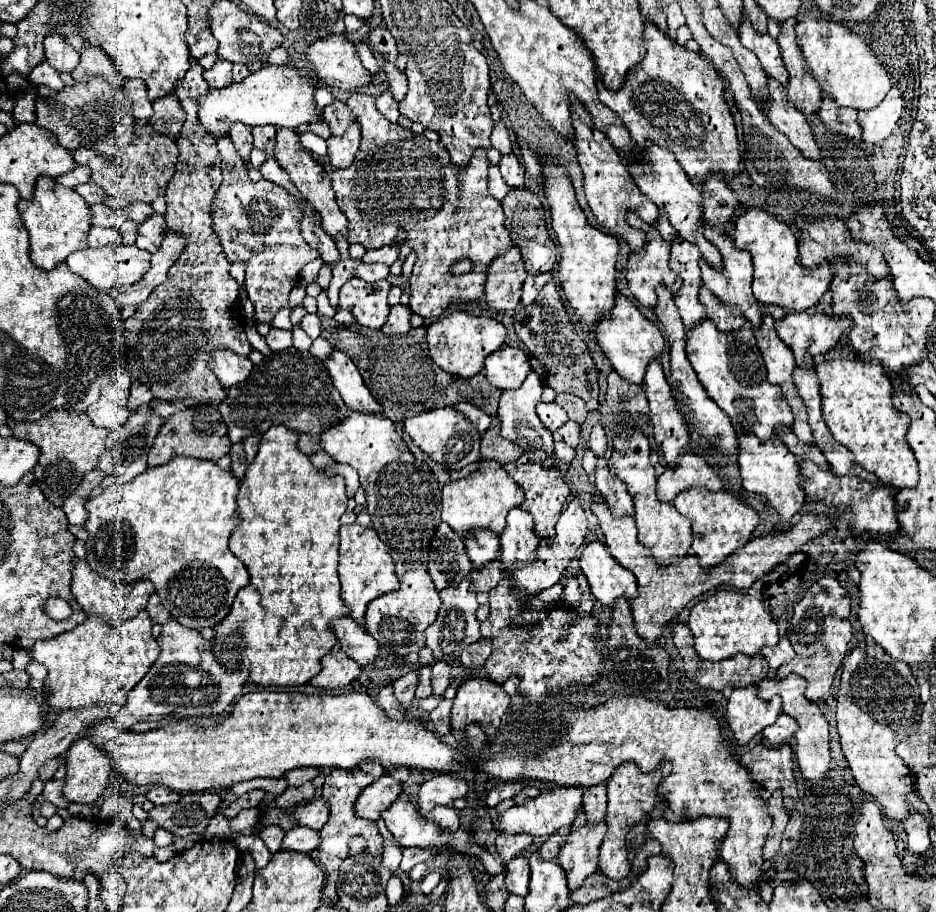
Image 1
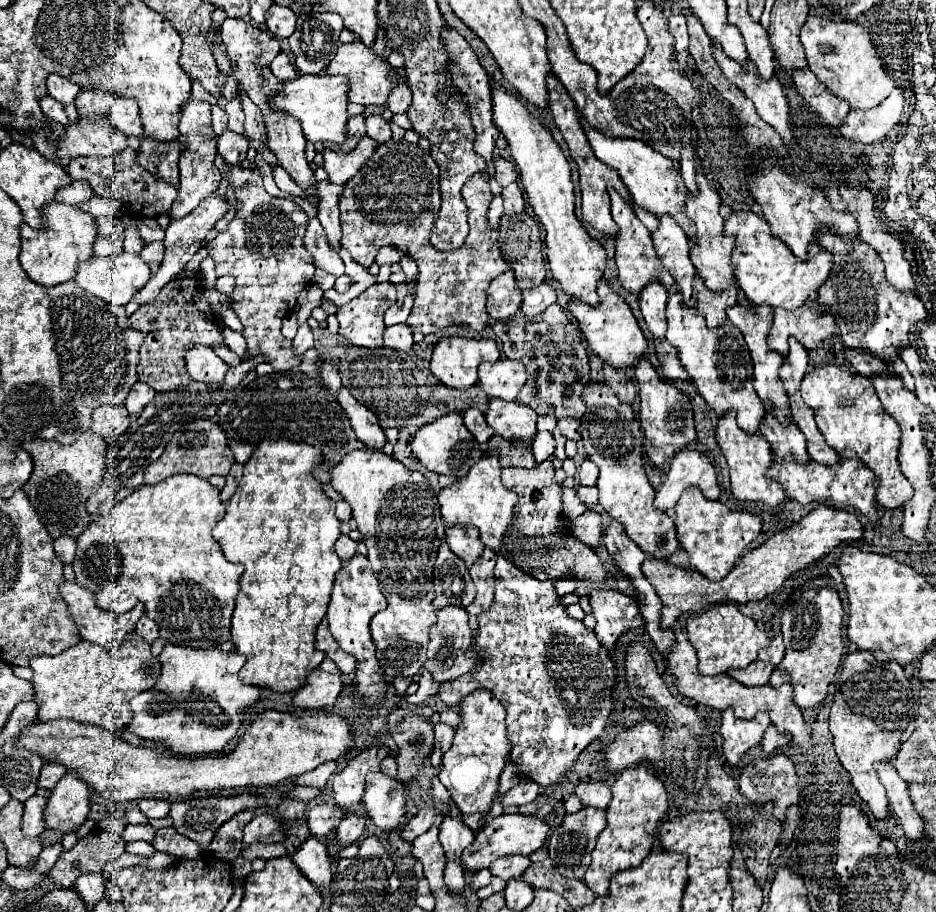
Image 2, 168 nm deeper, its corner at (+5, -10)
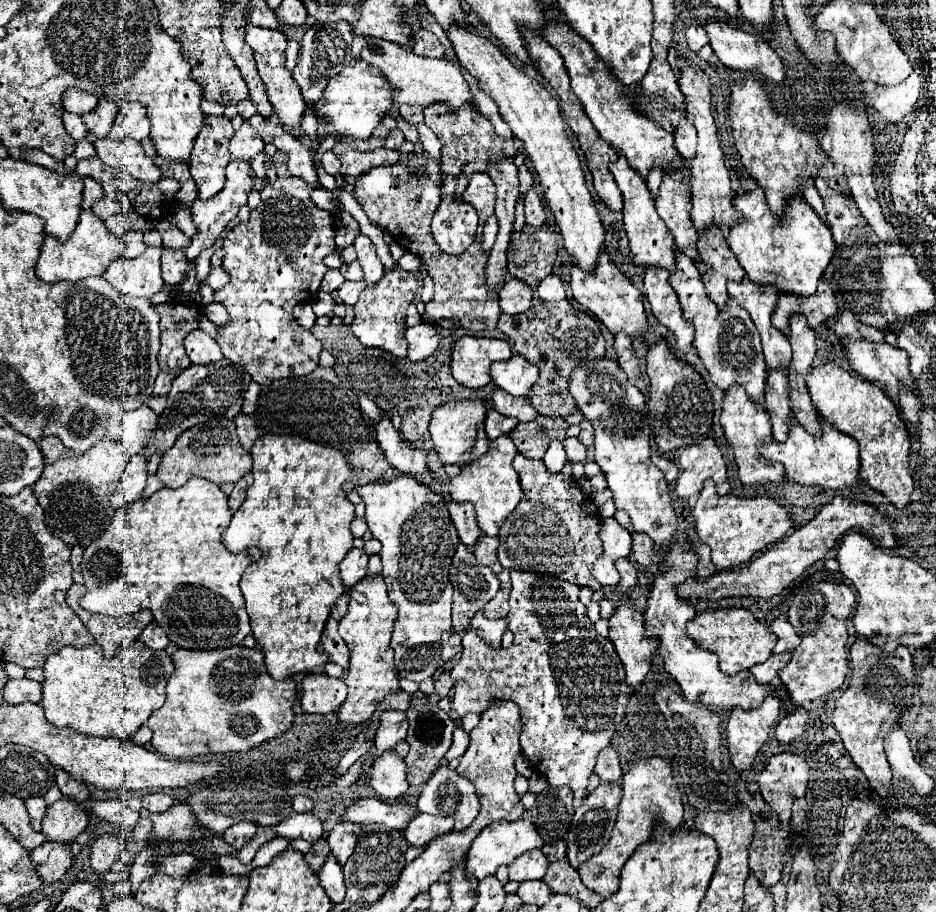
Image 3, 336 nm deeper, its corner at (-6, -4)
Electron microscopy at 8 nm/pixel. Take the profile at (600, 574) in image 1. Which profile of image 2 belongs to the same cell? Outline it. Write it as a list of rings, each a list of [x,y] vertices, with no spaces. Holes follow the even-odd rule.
[[[592,590],[590,606],[596,618],[596,638],[610,654],[614,652],[616,642],[624,632],[644,626],[644,618],[638,612],[636,600],[622,592]]]

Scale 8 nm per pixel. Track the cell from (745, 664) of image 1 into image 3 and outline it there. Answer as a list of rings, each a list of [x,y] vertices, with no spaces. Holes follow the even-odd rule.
[[[783,652],[783,654],[771,654],[765,662],[755,664],[751,668],[751,674],[757,678],[759,684],[769,684],[777,672],[787,664],[787,660],[791,660],[791,652]]]

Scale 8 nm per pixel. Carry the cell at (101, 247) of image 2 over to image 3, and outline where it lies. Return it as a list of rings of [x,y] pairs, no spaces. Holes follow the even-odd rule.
[[[127,232],[121,240],[123,240],[123,256],[127,258],[137,258],[145,250],[143,232]]]

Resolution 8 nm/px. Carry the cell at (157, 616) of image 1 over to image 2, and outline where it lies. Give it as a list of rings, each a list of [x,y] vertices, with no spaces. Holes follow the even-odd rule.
[[[142,616],[140,622],[136,624],[136,634],[142,636],[148,644],[154,644],[154,642],[158,640],[158,626],[156,626],[156,622],[152,622],[150,618]]]

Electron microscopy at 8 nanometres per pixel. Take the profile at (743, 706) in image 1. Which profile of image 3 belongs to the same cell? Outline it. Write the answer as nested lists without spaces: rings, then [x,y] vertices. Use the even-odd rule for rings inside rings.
[[[769,696],[759,708],[743,710],[733,708],[727,722],[727,746],[731,754],[731,762],[737,770],[747,770],[759,748],[765,740],[769,740],[771,728],[781,716],[781,702]]]

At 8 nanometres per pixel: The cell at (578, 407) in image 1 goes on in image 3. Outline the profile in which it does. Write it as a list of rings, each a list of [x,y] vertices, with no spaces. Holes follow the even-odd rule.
[[[581,420],[579,426],[581,426],[581,434],[577,436],[579,442],[585,444],[585,446],[591,446],[593,444],[593,426],[591,426],[591,422],[589,420]]]

